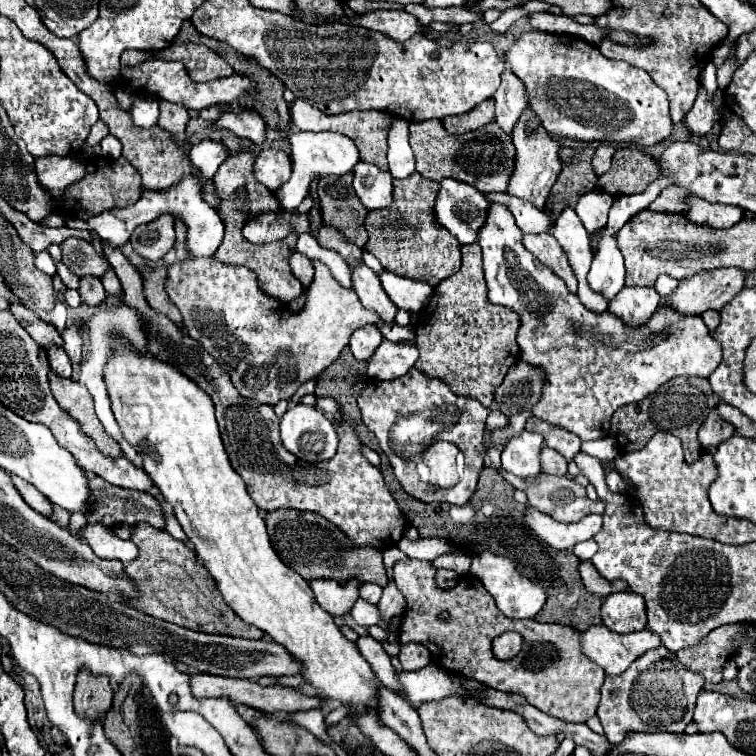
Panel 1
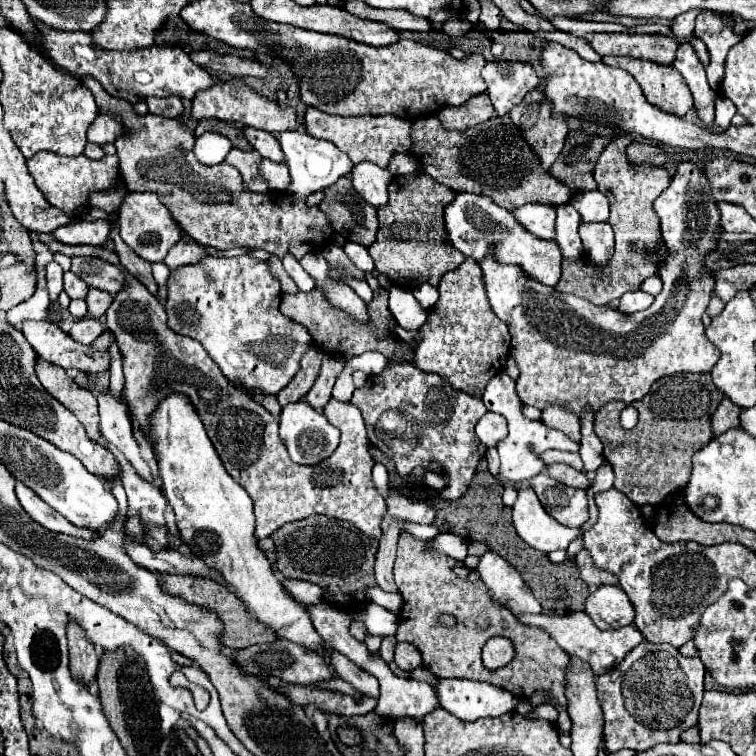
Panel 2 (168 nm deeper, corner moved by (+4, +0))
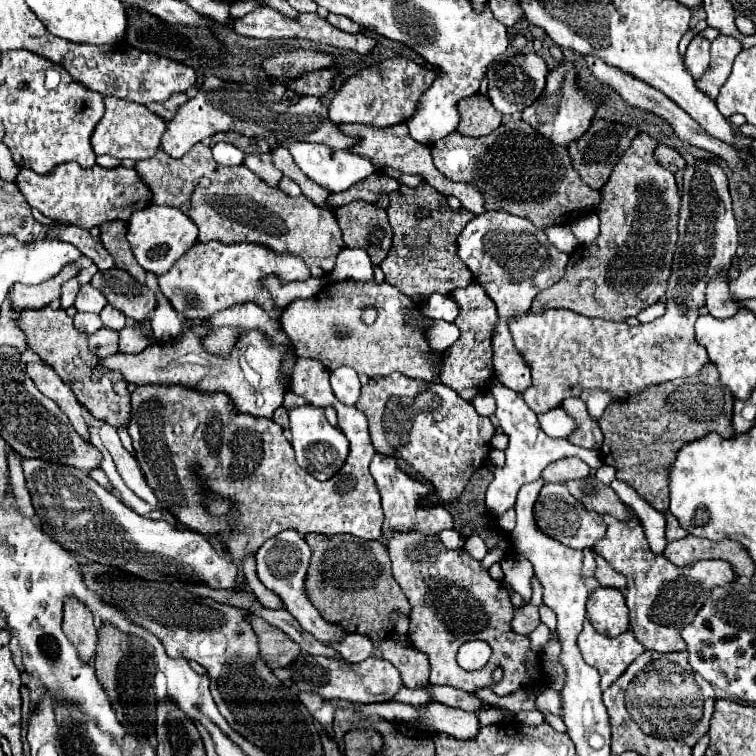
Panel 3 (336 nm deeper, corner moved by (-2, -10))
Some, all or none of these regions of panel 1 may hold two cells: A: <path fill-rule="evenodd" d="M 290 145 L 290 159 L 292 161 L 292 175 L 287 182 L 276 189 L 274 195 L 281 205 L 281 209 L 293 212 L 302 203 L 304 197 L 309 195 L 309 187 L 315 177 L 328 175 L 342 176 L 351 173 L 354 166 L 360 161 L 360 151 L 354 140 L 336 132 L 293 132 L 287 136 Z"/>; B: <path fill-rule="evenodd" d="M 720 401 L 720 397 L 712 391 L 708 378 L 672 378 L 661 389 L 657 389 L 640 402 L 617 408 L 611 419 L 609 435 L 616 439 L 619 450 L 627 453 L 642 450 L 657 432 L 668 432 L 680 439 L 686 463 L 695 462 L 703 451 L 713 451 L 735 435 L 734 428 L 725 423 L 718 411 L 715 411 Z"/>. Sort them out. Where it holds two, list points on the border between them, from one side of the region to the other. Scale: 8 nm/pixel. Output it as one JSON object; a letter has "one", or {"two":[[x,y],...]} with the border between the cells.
{"A":"one","B":{"two":[[714,409],[705,417],[696,433],[698,442],[703,450]]}}

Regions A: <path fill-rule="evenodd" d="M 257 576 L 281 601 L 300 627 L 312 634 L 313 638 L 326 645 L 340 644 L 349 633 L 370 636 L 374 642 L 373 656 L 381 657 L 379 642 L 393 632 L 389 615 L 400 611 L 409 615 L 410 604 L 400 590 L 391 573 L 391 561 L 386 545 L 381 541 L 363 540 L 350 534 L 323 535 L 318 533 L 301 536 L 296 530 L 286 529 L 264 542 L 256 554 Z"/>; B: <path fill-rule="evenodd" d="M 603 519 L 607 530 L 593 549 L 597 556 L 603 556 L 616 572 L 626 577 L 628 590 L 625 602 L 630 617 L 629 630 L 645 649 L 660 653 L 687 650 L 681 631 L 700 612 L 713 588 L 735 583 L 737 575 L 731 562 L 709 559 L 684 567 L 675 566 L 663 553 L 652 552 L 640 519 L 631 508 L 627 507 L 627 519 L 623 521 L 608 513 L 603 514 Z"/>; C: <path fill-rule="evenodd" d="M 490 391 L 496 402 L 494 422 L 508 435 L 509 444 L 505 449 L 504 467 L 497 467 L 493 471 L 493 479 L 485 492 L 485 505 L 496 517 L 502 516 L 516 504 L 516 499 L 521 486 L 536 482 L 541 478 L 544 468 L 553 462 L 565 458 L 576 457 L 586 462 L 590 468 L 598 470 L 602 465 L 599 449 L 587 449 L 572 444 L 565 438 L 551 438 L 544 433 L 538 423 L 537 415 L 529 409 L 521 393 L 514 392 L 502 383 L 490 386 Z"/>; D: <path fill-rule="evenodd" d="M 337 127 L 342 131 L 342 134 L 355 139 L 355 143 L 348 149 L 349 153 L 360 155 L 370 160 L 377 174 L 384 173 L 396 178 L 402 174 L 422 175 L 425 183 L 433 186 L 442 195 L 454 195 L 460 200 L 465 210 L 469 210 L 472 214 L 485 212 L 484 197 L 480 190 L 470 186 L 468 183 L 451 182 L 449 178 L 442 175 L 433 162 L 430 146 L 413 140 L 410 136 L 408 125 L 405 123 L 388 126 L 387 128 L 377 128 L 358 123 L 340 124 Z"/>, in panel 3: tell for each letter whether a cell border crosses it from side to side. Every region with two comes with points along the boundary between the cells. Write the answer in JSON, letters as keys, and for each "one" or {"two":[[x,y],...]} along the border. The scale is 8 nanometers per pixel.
{"A":{"two":[[304,536],[311,551],[304,579],[305,596],[325,619],[341,624],[349,632]]},"B":"one","C":"one","D":"one"}

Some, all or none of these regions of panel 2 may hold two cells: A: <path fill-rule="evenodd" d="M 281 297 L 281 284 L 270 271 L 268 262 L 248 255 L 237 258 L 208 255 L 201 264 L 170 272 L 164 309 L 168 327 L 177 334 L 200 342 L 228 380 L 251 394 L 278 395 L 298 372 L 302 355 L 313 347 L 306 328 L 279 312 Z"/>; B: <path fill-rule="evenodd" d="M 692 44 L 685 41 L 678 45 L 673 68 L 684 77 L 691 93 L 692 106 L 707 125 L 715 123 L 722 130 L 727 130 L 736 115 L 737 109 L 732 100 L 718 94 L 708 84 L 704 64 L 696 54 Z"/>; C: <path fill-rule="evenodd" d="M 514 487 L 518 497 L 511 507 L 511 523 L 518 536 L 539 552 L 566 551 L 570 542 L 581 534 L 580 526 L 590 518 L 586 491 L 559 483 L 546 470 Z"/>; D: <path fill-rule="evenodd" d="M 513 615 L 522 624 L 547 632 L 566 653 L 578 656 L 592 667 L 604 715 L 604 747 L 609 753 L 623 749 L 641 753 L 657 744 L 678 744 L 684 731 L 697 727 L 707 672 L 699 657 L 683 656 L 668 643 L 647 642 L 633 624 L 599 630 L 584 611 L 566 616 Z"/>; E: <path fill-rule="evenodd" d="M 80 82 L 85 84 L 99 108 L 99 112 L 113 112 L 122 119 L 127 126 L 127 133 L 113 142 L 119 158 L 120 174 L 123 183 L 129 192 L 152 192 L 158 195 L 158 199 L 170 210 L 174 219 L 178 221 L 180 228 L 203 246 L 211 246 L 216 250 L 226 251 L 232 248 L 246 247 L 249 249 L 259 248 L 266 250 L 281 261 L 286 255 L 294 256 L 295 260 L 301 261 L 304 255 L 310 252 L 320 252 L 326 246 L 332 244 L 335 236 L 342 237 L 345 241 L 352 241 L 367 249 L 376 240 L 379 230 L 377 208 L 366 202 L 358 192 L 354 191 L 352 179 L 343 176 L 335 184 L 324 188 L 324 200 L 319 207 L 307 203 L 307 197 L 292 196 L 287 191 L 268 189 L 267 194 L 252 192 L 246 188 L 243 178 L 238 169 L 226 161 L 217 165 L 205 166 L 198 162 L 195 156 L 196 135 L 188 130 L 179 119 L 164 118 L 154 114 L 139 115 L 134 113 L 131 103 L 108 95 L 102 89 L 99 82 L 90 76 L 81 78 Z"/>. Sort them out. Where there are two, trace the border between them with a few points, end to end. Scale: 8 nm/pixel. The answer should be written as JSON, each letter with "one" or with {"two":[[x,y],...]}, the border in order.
{"A":"one","B":{"two":[[718,94],[714,101],[715,122]]},"C":{"two":[[517,489],[529,486],[535,492],[543,509],[551,517],[563,525],[579,528]]},"D":{"two":[[644,641],[642,640],[630,649],[614,667],[595,677]]},"E":{"two":[[319,206],[319,209],[331,223],[333,232],[336,235]]}}

